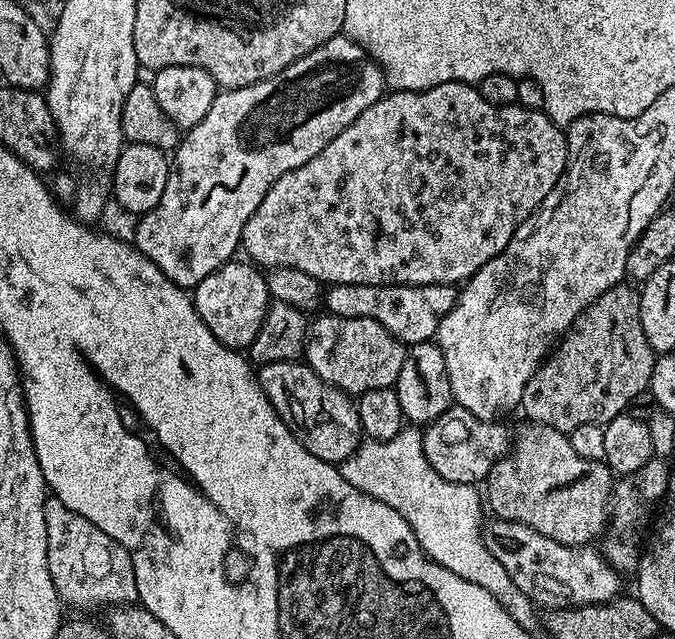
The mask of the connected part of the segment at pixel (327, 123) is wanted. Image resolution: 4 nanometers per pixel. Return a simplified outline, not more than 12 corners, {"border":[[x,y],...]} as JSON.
{"border":[[343,34],[214,98],[137,250],[185,290],[385,92]]}

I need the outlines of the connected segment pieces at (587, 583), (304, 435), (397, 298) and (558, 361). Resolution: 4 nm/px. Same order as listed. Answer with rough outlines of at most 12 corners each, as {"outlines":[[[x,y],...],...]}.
{"outlines":[[[522,522],[485,537],[514,586],[544,610],[607,604],[621,573]],[[300,360],[258,379],[298,442],[339,466],[360,449],[356,400]],[[333,284],[338,318],[374,318],[411,346],[455,306],[451,284]],[[640,294],[599,296],[519,407],[565,434],[649,391]]]}

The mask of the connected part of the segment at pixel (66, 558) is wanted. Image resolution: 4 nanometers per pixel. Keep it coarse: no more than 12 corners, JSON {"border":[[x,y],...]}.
{"border":[[58,498],[44,501],[61,605],[132,606],[132,556]]}

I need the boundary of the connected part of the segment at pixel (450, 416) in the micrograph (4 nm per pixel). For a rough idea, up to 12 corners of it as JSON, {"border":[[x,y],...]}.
{"border":[[459,406],[423,429],[446,482],[485,481],[512,432]]}

